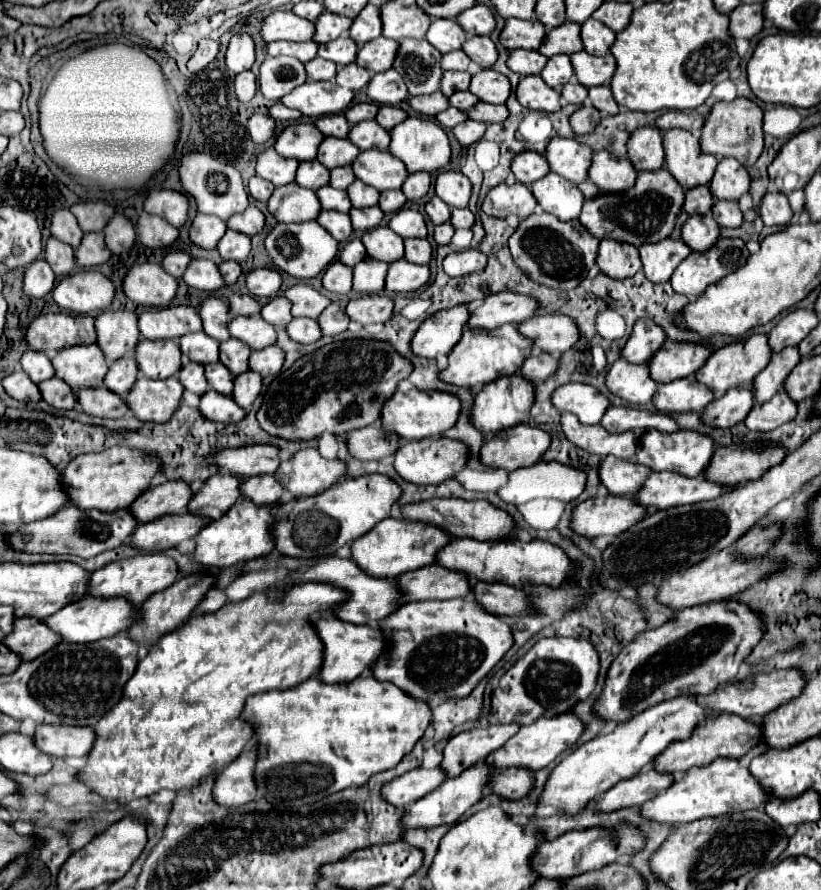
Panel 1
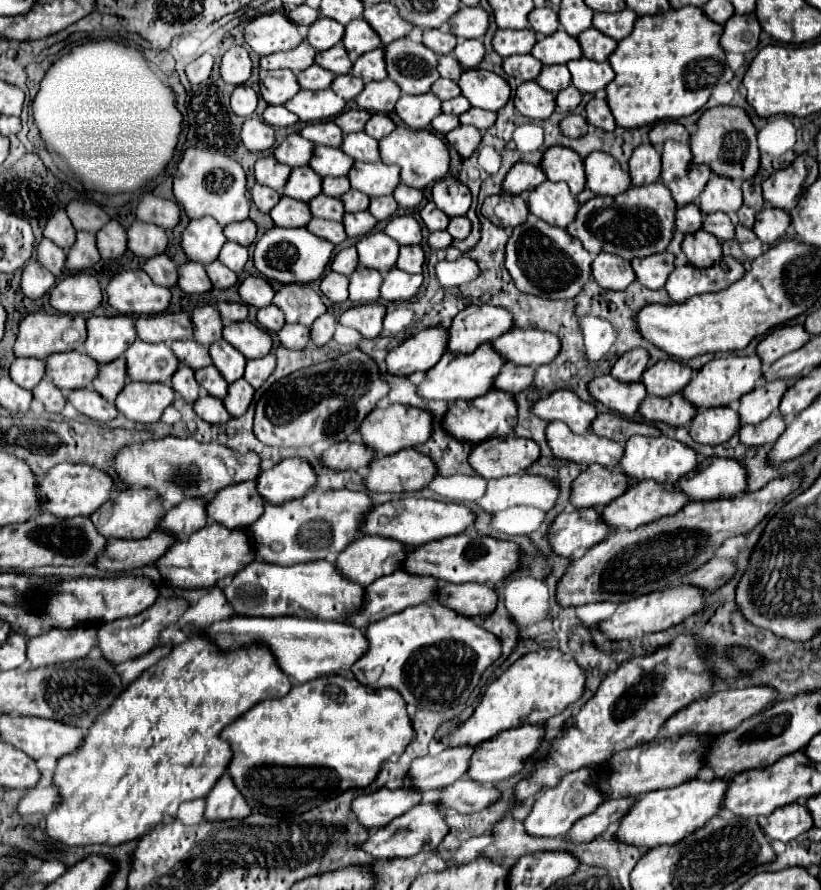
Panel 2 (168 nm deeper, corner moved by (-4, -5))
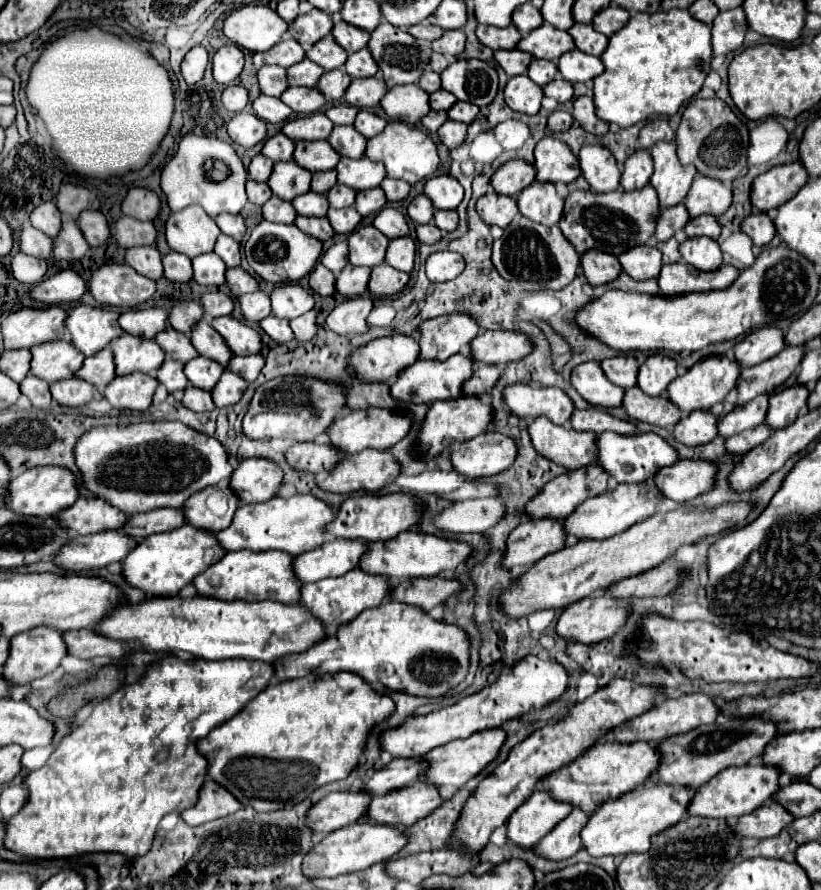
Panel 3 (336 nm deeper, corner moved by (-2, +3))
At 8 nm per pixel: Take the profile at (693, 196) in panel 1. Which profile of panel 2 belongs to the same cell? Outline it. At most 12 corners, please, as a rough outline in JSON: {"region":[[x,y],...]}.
{"region":[[697,204],[675,212],[675,232],[693,234],[703,216]]}

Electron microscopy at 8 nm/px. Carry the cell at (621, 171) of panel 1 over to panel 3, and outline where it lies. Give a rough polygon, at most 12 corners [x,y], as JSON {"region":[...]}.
{"region":[[583,146],[579,164],[593,192],[619,188],[619,166],[603,146]]}

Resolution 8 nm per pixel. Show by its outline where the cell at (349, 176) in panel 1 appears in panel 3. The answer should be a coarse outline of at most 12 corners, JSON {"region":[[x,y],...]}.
{"region":[[335,170],[315,172],[311,190],[325,194],[337,182]]}

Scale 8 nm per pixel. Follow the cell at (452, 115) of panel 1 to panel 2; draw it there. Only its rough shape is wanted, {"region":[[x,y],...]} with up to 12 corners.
{"region":[[439,114],[431,126],[437,134],[445,136],[455,126],[459,118],[451,114]]}

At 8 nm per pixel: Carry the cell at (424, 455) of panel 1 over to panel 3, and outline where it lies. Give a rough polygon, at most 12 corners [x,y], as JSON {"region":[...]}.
{"region":[[387,450],[345,456],[319,480],[329,492],[377,492],[401,474]]}

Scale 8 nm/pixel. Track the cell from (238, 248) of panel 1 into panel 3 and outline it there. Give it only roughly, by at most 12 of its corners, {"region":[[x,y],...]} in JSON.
{"region":[[225,234],[219,236],[215,252],[235,268],[241,262],[241,244]]}

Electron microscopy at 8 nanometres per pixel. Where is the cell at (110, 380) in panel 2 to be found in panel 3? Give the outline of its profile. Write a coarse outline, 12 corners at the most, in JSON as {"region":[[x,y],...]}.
{"region":[[109,348],[85,358],[77,376],[103,390],[115,378]]}

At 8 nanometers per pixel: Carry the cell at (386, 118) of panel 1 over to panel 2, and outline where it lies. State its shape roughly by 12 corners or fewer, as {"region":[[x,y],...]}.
{"region":[[371,114],[365,132],[371,138],[385,138],[395,124],[385,114]]}

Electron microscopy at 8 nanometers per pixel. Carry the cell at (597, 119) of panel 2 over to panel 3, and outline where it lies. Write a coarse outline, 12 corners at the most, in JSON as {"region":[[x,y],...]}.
{"region":[[591,96],[575,100],[573,118],[591,134],[607,134],[609,124],[595,114]]}

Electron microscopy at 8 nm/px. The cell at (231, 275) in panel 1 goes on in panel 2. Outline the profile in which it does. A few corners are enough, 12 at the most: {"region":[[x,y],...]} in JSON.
{"region":[[219,260],[207,264],[213,288],[237,284],[237,274]]}

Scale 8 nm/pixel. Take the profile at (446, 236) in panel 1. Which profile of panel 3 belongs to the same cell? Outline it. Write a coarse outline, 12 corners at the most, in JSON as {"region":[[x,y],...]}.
{"region":[[433,222],[417,226],[423,244],[437,244],[441,230]]}

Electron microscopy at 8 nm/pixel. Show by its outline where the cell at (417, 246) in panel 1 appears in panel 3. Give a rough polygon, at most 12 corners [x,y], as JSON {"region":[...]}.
{"region":[[413,238],[391,240],[385,262],[411,272],[415,266]]}

